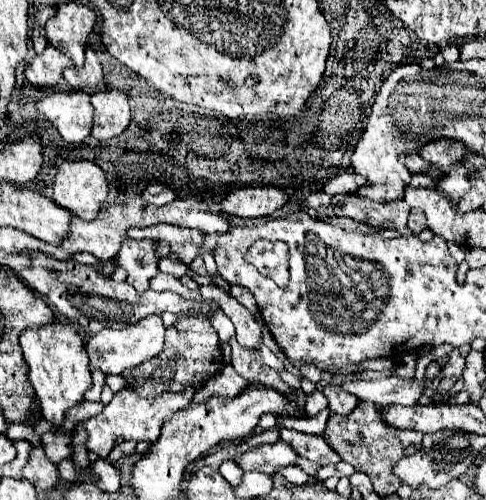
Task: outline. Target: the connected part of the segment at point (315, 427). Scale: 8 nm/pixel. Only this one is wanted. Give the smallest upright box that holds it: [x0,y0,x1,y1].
[307,407,331,435]

